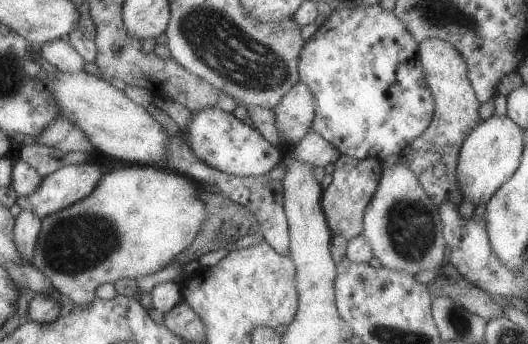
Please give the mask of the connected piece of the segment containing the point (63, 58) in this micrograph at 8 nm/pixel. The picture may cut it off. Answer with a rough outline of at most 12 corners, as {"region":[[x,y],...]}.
{"region":[[67,37],[43,45],[58,69],[85,70],[88,62]]}

